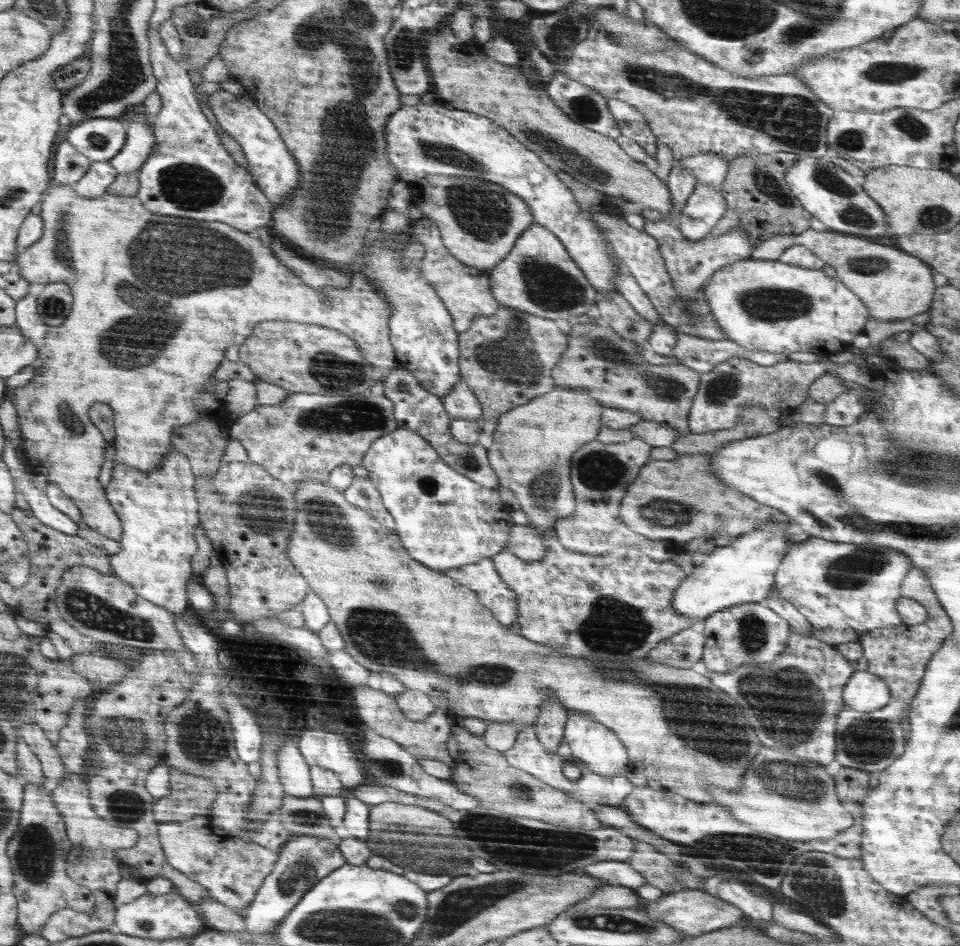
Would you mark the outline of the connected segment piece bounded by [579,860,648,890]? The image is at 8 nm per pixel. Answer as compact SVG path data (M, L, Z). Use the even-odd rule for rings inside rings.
M602 860L583 866L584 870L579 870L586 875L601 878L609 884L628 887L637 890L643 884L648 883L640 872L632 870L631 864L626 862L616 862L616 860Z

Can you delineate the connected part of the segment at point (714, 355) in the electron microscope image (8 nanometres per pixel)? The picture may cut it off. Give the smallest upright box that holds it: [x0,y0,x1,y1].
[673,331,789,374]

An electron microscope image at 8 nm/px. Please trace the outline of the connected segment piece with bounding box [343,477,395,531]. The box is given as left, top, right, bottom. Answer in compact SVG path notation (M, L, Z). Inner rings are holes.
M355 477L351 485L343 492L343 496L349 504L368 512L382 526L395 530L393 516L383 506L381 494L368 477Z

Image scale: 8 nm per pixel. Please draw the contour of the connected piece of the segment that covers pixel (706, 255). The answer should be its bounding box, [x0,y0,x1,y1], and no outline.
[644,219,752,302]

